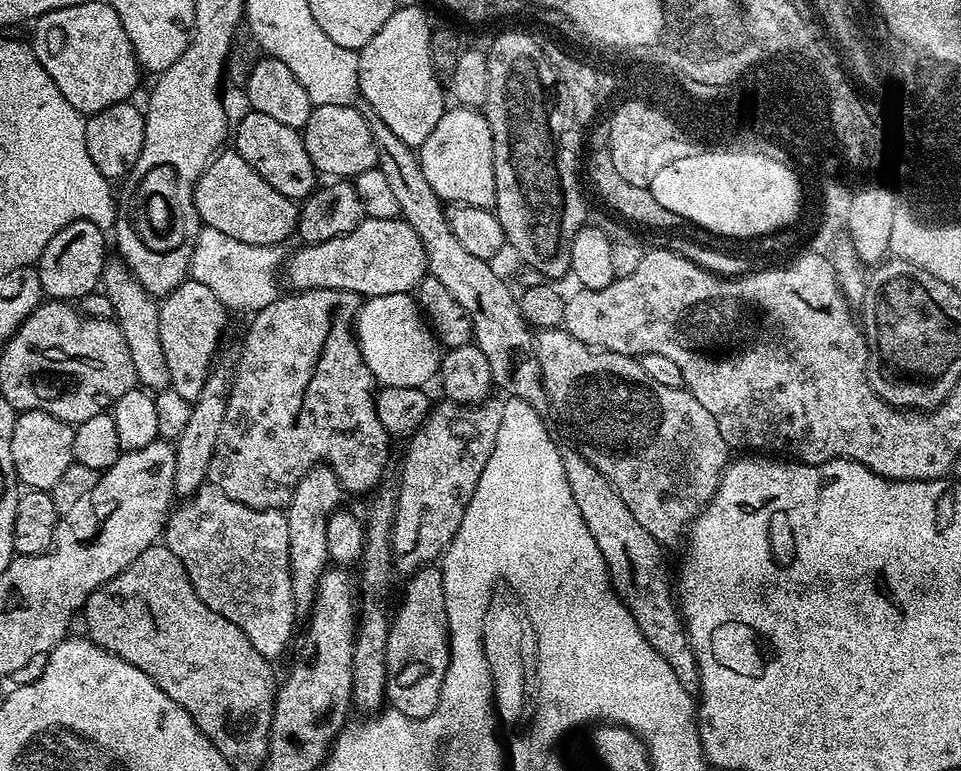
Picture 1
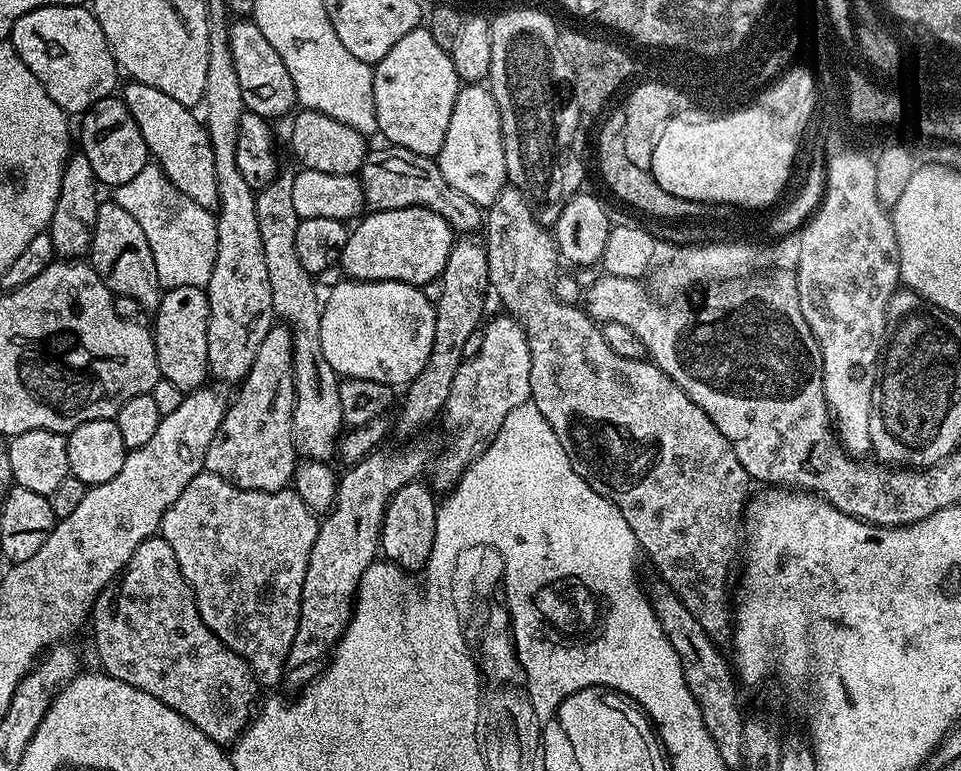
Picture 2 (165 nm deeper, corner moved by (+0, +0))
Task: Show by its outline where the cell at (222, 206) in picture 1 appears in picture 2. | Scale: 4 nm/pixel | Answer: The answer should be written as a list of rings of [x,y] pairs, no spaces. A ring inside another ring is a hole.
[[[128,82],[122,99],[130,114],[134,114],[149,153],[158,161],[166,179],[198,206],[215,209],[218,201],[214,150],[210,146],[208,129],[204,127],[201,117],[197,113],[195,116],[192,113],[195,111],[189,105],[170,98],[170,94],[162,94],[162,90],[154,90],[154,86]]]

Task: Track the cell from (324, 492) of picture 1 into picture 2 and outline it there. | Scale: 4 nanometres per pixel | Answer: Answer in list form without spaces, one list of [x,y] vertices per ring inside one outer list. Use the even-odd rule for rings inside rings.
[[[284,170],[277,171],[276,177],[265,188],[256,192],[256,217],[258,230],[262,234],[262,254],[266,254],[266,270],[270,277],[270,294],[274,294],[274,310],[292,333],[292,389],[296,392],[294,406],[292,407],[292,445],[301,457],[313,460],[331,461],[338,452],[338,441],[342,435],[345,423],[342,416],[339,386],[341,377],[326,362],[322,354],[321,339],[319,337],[320,313],[322,296],[316,293],[317,282],[314,276],[308,273],[299,261],[295,239],[301,218],[294,211],[293,173]]]

